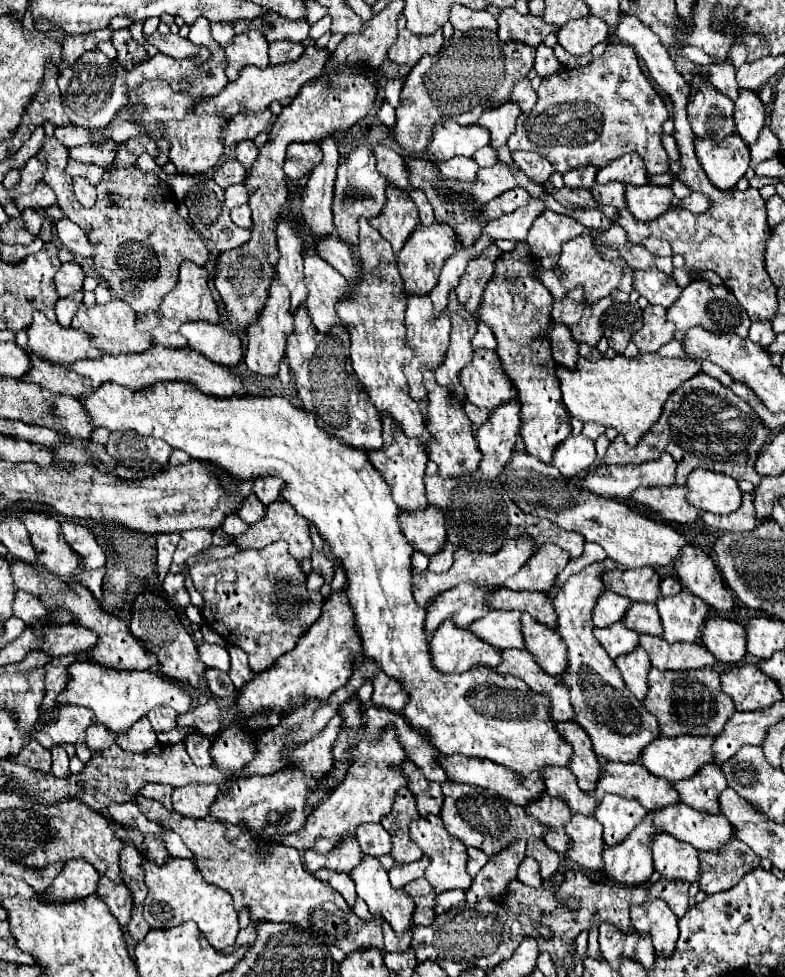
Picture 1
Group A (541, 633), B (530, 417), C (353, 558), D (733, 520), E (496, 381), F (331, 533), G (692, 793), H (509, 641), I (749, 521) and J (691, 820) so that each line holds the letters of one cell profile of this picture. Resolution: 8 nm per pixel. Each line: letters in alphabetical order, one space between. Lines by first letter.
A
B
C F
D I
E
G
H
J

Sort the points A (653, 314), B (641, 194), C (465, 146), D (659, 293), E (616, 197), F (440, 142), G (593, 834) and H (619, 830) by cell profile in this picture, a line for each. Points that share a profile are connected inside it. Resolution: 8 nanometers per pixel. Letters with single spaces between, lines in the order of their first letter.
A
B
C F
D
E
G
H

